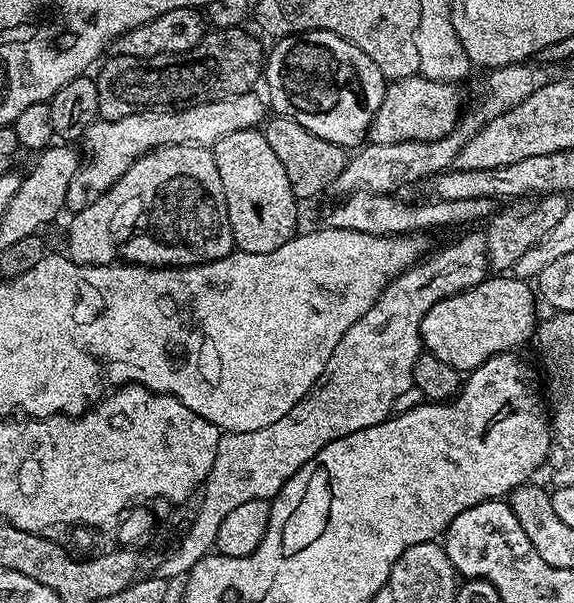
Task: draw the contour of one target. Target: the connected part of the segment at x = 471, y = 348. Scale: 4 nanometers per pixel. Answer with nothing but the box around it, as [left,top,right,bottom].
[422,277,538,373]

